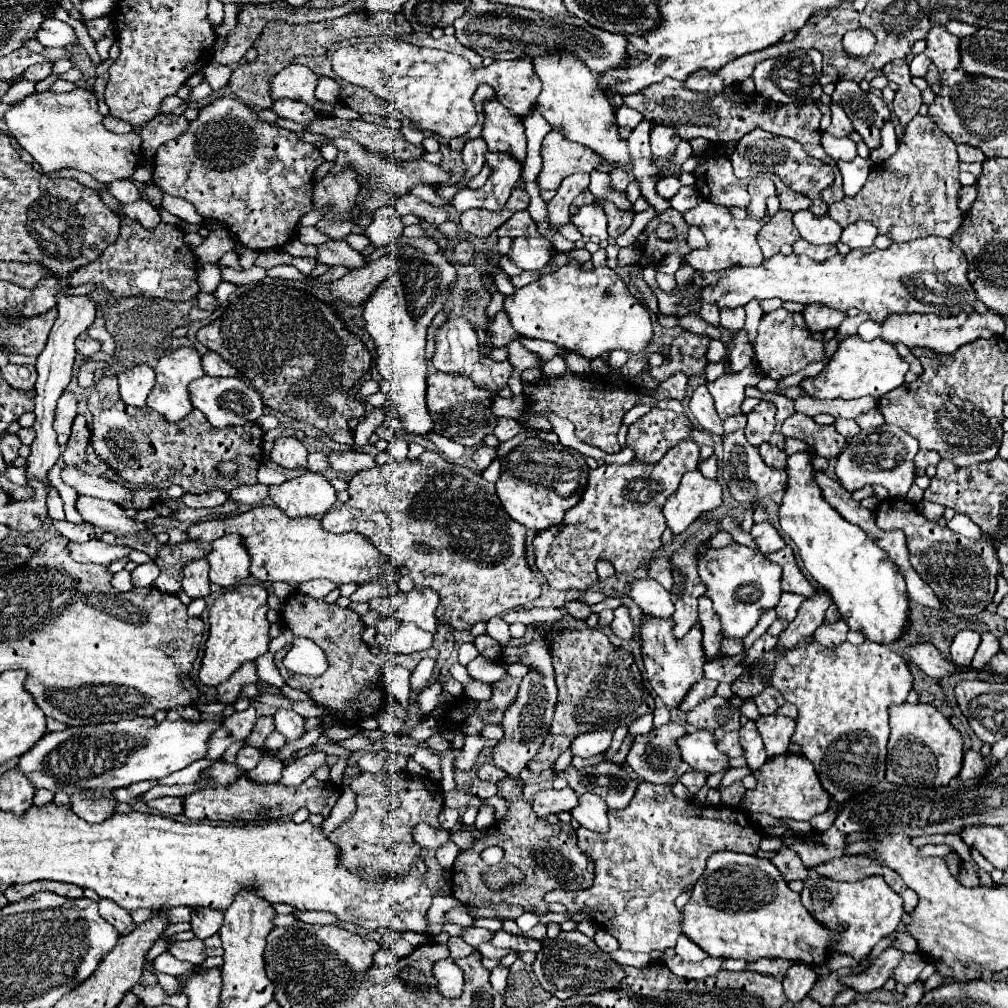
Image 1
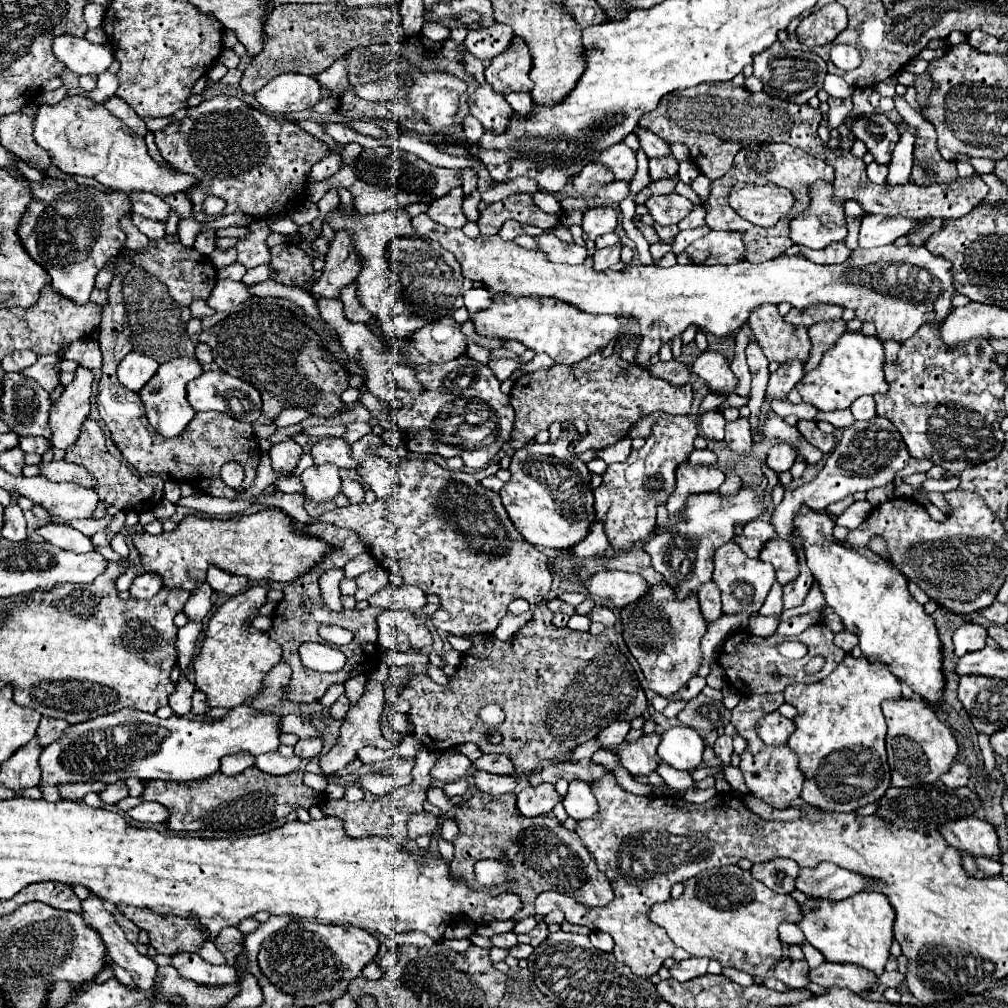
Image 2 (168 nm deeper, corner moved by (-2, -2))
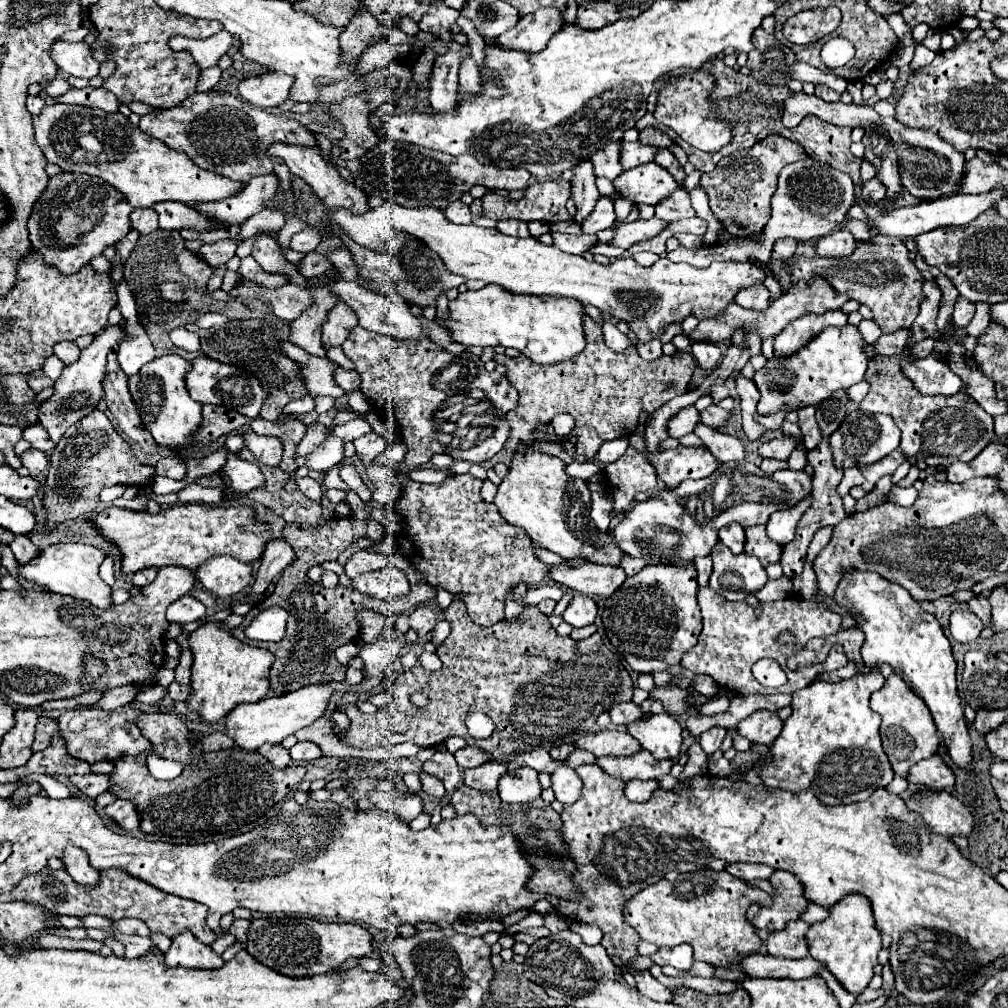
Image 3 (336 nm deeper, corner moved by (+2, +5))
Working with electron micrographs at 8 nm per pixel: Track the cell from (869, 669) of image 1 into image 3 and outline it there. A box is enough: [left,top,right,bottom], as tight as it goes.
[753,668,893,806]

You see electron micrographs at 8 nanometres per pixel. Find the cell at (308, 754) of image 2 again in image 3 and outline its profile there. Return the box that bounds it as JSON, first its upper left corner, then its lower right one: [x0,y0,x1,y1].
[289,742,321,762]

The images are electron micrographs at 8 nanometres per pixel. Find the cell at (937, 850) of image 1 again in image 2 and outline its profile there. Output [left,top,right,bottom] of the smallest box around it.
[977,857,1001,877]

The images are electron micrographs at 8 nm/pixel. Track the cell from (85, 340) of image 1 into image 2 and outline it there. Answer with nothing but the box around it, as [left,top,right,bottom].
[65,339,101,369]

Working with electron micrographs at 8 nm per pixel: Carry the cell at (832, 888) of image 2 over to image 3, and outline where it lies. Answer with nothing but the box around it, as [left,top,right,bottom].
[749,870,813,932]

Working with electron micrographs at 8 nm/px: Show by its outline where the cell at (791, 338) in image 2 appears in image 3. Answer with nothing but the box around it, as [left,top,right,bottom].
[737,284,769,310]

